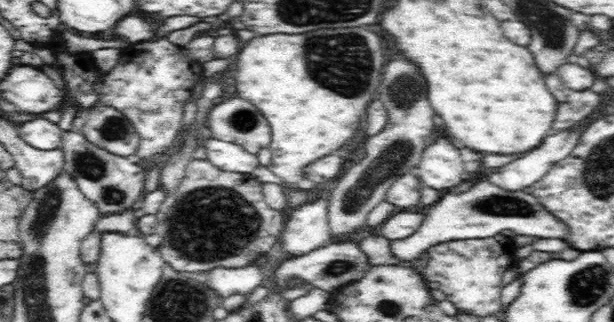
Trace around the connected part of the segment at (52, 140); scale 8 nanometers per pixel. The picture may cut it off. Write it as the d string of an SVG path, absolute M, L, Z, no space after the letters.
M36 118L19 124L17 136L25 145L41 152L56 150L61 147L59 131L61 129L55 123L44 119Z

